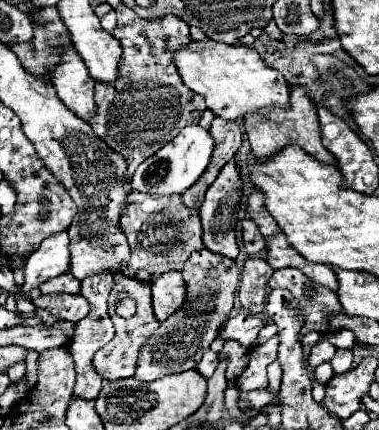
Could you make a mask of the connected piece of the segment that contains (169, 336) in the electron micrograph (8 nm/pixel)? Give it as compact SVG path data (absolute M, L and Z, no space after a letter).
M200 249L186 261L182 275L188 283L188 301L174 313L174 317L168 317L160 325L160 329L152 335L152 341L148 341L148 345L144 345L144 349L140 351L138 367L134 373L134 377L138 377L140 381L154 381L170 373L194 369L196 361L200 361L200 353L204 353L204 349L208 349L216 339L220 321L224 321L224 317L228 317L232 309L234 293L240 281L240 269L234 259L212 253L210 249Z

